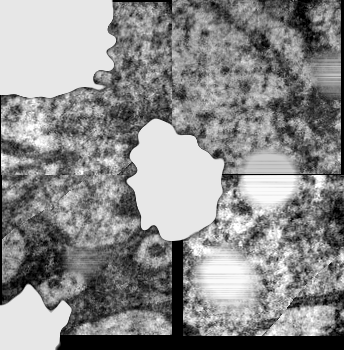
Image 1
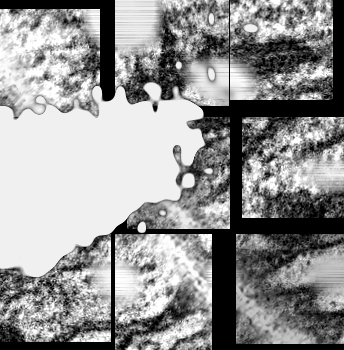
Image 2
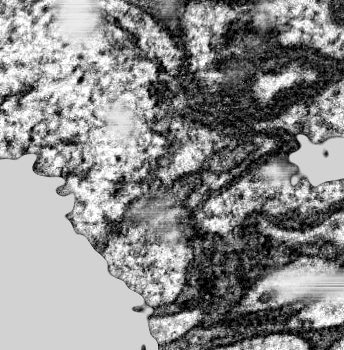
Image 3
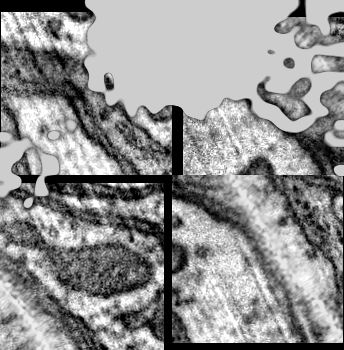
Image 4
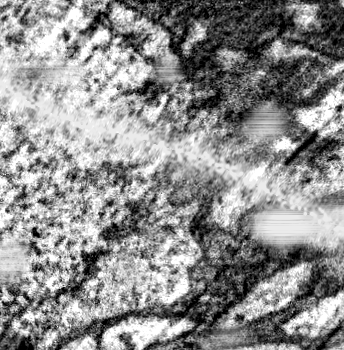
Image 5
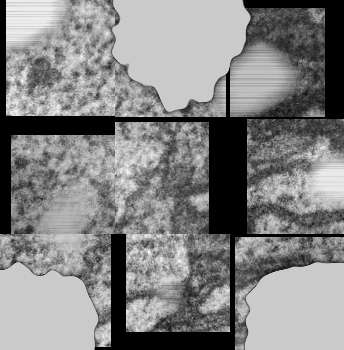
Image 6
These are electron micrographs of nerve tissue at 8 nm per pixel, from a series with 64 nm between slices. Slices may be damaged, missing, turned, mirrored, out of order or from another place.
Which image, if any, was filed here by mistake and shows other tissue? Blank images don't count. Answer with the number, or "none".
4

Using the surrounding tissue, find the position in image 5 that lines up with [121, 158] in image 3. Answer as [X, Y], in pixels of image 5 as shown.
[125, 158]

